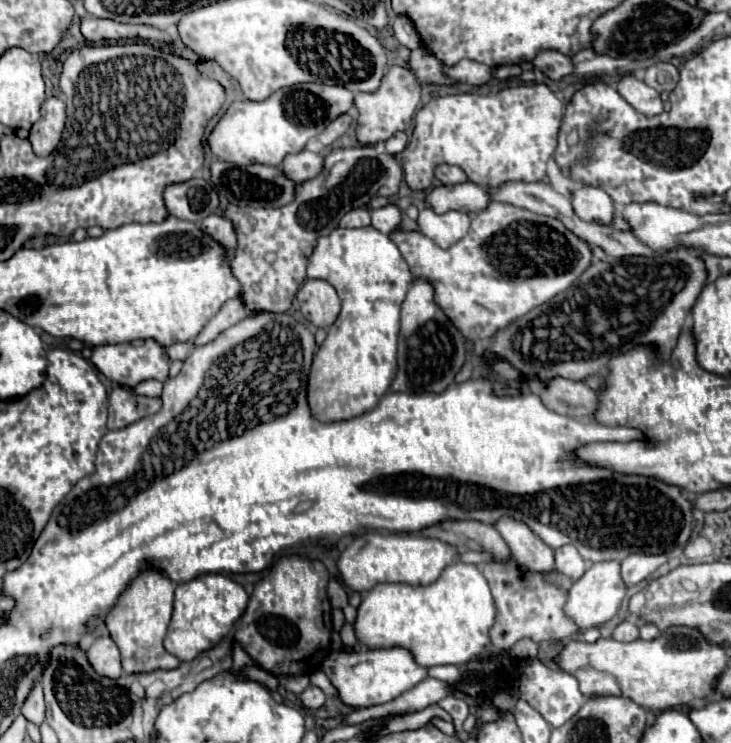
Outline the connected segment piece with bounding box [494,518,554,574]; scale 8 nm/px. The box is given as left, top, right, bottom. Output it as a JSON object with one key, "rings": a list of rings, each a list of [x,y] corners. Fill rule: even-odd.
{"rings":[[[500,518],[494,526],[510,546],[512,558],[520,566],[540,574],[550,574],[554,570],[554,550],[546,546],[524,522]]]}

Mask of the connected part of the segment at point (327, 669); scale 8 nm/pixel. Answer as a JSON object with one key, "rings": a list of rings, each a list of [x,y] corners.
{"rings":[[[378,648],[362,652],[330,652],[322,662],[322,672],[338,690],[338,698],[354,708],[368,708],[392,702],[396,696],[408,692],[428,678],[428,668],[420,666],[406,648]]]}

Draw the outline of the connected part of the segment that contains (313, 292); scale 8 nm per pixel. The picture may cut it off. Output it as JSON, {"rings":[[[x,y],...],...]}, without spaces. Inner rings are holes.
{"rings":[[[306,280],[298,290],[300,312],[316,328],[328,328],[340,314],[336,290],[324,280]]]}

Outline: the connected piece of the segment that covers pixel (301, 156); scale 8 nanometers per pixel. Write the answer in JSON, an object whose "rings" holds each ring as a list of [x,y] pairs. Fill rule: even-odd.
{"rings":[[[302,150],[298,154],[290,154],[282,162],[282,170],[294,182],[306,182],[316,178],[324,170],[324,158],[316,152]]]}

